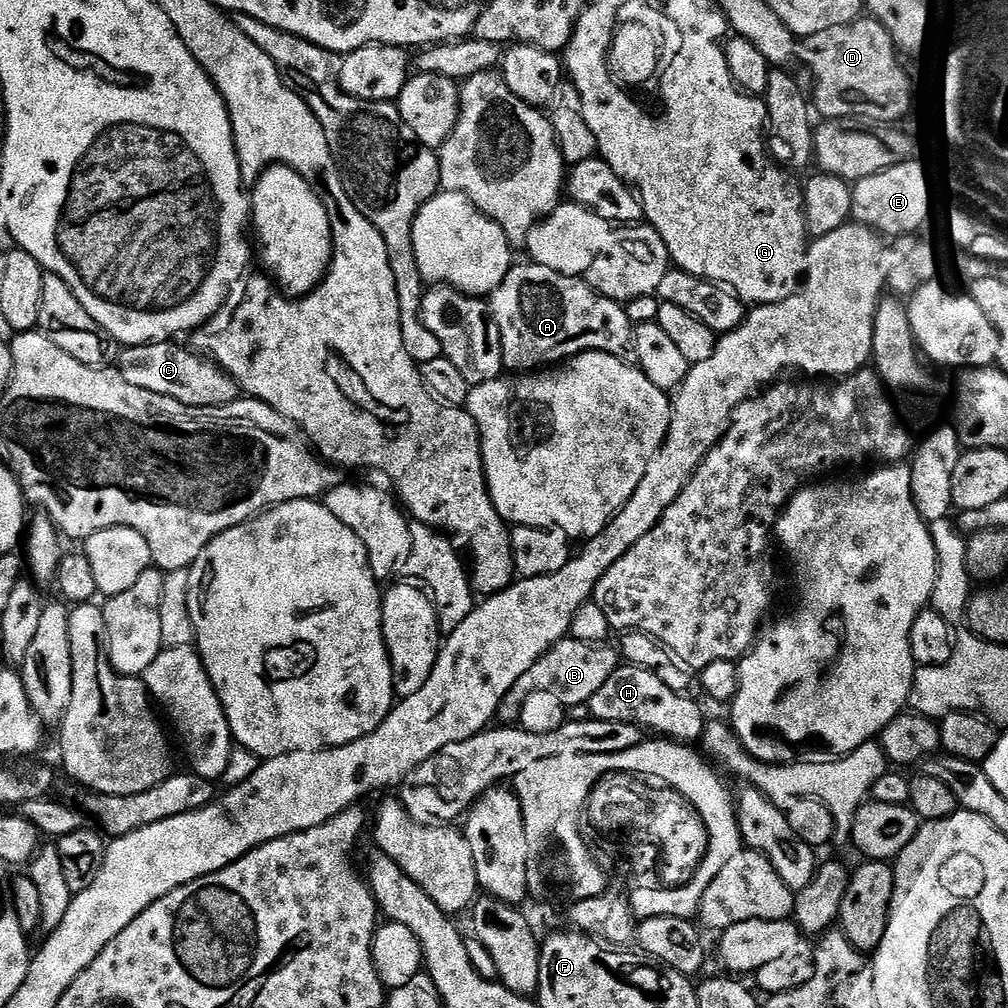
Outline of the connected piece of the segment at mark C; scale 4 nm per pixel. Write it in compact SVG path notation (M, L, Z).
M180 342L125 347L118 357L118 371L130 386L139 386L141 390L174 398L191 408L223 409L223 404L238 396L236 382L219 364L196 352L183 348Z

